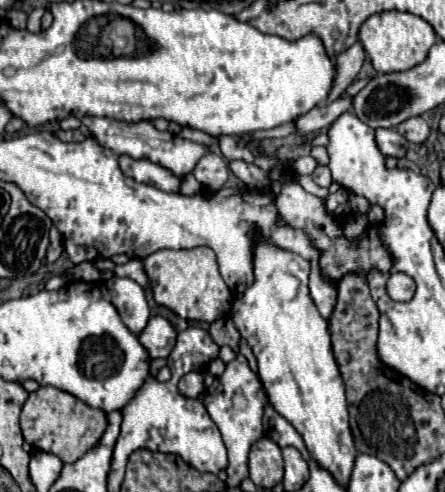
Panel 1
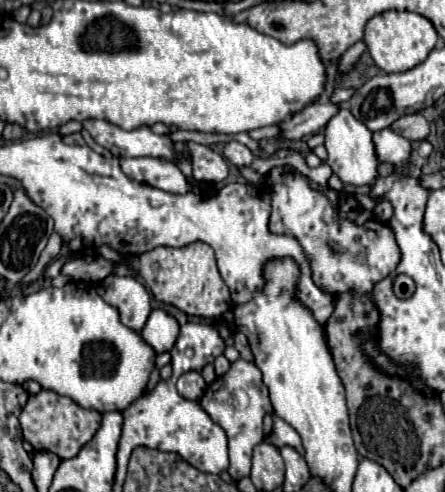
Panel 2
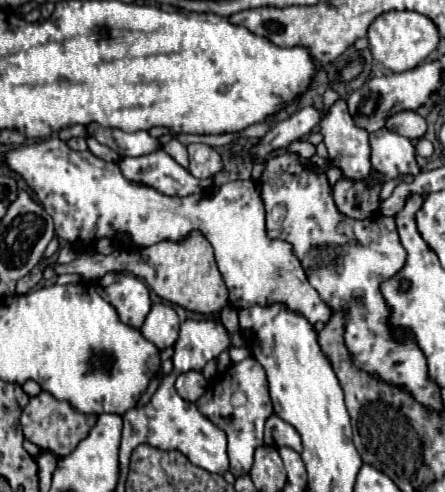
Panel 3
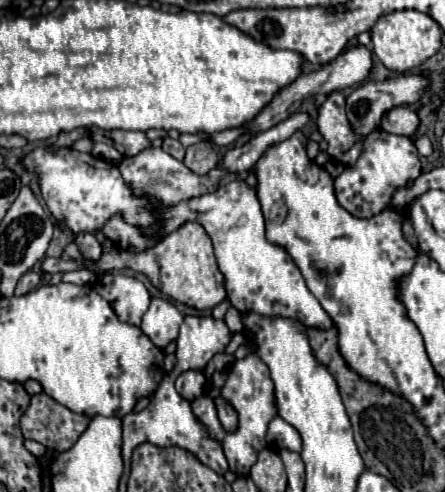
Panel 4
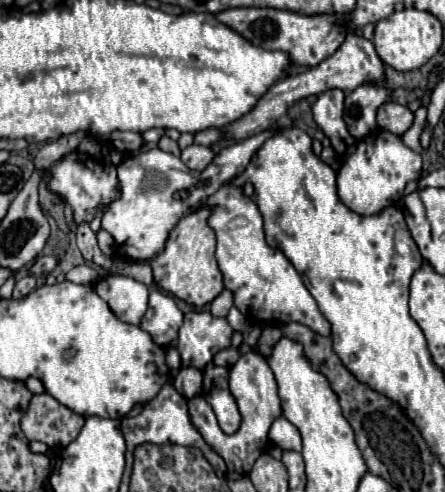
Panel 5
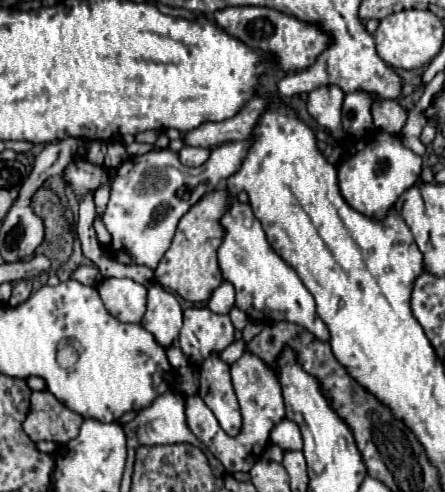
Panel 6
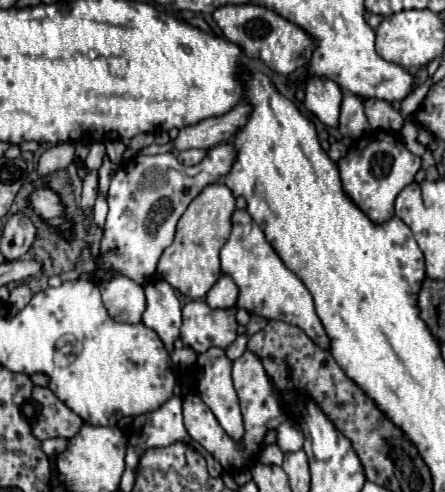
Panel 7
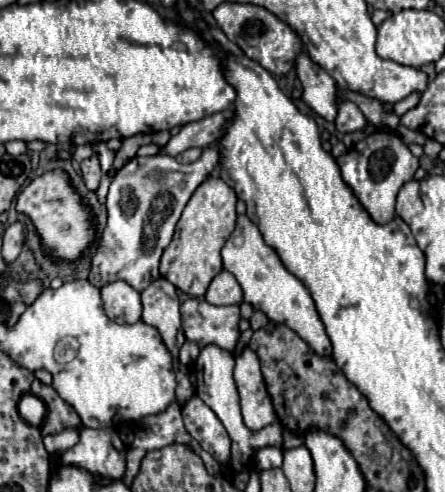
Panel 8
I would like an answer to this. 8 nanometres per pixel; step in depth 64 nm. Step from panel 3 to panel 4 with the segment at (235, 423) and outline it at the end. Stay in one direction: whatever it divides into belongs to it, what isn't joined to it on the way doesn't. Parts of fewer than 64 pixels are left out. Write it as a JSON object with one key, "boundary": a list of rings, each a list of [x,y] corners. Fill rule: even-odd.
{"boundary":[[[252,352],[242,360],[236,360],[234,366],[230,368],[228,380],[224,384],[222,390],[214,390],[208,396],[200,396],[196,400],[192,400],[192,412],[194,416],[200,420],[200,424],[204,424],[204,428],[208,428],[208,434],[214,440],[220,440],[222,448],[224,448],[224,456],[230,464],[230,472],[238,474],[238,476],[248,476],[252,464],[256,462],[256,456],[262,448],[266,448],[266,430],[270,420],[278,414],[276,410],[276,398],[274,398],[274,384],[268,372],[268,366]],[[216,396],[224,396],[238,412],[240,416],[240,424],[236,432],[226,432],[216,416],[216,406],[214,406],[214,398]]]}

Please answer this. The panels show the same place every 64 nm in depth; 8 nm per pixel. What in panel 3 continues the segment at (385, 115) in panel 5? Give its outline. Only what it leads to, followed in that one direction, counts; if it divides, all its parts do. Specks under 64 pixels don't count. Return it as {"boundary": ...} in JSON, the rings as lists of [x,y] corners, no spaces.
{"boundary":[[[396,112],[386,120],[386,128],[390,132],[396,132],[400,136],[406,136],[410,140],[422,138],[426,132],[426,120],[418,112]]]}

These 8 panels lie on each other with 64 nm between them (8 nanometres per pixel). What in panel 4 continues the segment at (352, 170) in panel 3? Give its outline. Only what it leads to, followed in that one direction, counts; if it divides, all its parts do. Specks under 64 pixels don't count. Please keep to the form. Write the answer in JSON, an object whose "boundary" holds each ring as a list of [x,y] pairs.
{"boundary":[[[342,92],[328,94],[328,98],[318,108],[316,122],[320,134],[328,142],[328,154],[346,166],[352,166],[362,152],[364,138],[358,136],[348,124]]]}

